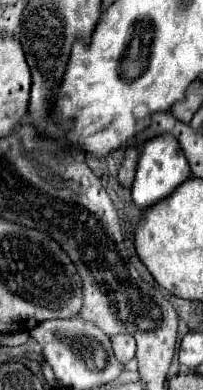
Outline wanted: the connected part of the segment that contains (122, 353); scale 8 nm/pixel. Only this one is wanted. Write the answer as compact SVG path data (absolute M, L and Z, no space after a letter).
M115 335L113 339L113 353L119 363L127 363L135 357L135 339L131 335Z

